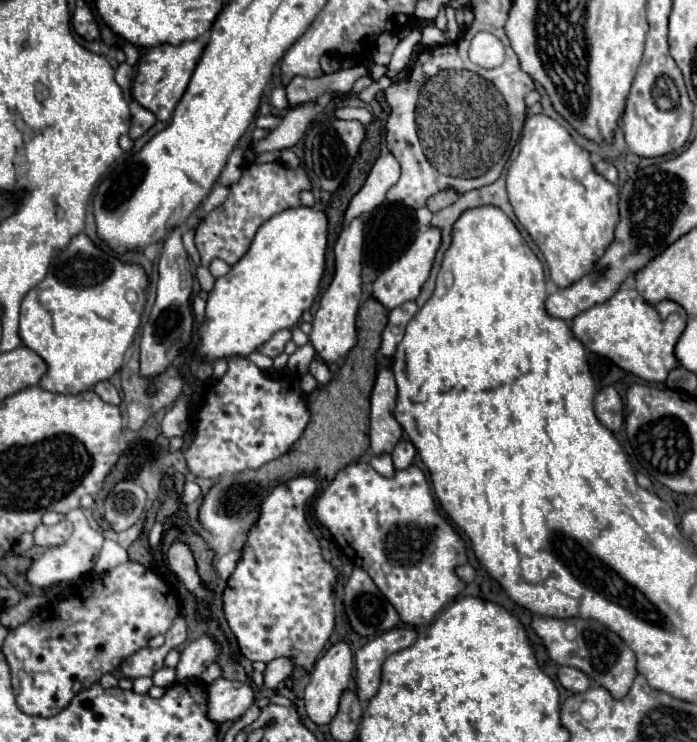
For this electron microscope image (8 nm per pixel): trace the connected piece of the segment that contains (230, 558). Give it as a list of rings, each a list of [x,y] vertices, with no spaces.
[[[232,550],[232,552],[224,554],[224,556],[218,560],[216,568],[218,568],[218,574],[220,574],[222,580],[228,580],[228,578],[234,574],[234,570],[236,570],[236,566],[238,566],[238,562],[240,562],[240,556],[242,556],[240,550]]]

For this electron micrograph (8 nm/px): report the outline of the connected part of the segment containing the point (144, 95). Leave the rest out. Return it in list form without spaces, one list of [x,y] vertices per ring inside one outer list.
[[[190,40],[180,46],[172,46],[172,44],[154,46],[146,56],[142,56],[142,66],[138,62],[138,72],[132,84],[134,100],[142,104],[146,110],[150,110],[160,122],[168,122],[172,118],[176,104],[180,102],[180,98],[188,88],[188,82],[202,52],[204,52],[204,44],[200,40]]]

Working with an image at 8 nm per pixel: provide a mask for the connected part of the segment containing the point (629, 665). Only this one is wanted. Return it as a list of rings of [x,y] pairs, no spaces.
[[[534,616],[530,626],[546,646],[548,656],[556,664],[582,670],[596,686],[606,688],[616,700],[622,700],[628,694],[636,678],[636,660],[634,660],[634,652],[614,632],[606,630],[596,620],[582,620],[582,618],[560,620],[560,618]]]

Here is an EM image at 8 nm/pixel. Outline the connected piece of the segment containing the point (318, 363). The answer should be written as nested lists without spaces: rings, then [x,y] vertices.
[[[312,360],[312,364],[310,364],[310,374],[318,380],[318,384],[328,384],[328,380],[330,380],[330,370],[328,370],[328,366],[322,362],[322,360]]]

